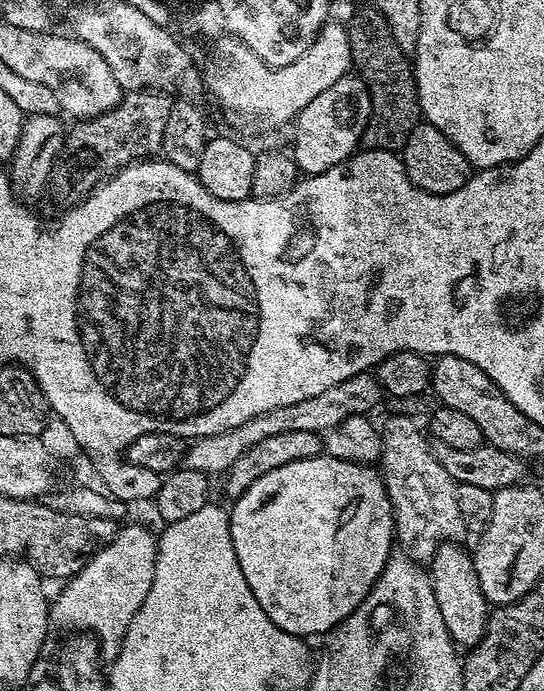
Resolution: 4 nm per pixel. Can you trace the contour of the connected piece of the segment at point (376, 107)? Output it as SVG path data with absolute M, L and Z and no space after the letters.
M374 6L358 11L347 23L353 69L364 79L371 94L371 116L361 147L367 151L400 152L413 128L421 121L414 70L389 30L388 21Z

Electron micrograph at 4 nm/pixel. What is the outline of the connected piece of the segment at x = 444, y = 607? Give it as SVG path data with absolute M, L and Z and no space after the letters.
M456 542L441 544L430 561L430 575L434 586L434 598L438 598L438 610L442 610L442 622L446 622L446 630L453 644L461 649L471 650L484 636L490 605L482 594L482 586L474 570L472 552L459 548L460 546Z

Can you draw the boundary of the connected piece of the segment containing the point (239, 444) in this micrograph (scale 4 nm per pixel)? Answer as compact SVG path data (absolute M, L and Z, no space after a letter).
M359 372L354 378L346 378L346 382L338 382L338 386L330 386L330 390L325 390L323 394L314 394L314 398L306 398L306 402L293 402L290 406L278 406L266 414L258 414L258 418L250 418L250 422L242 422L242 426L234 426L234 430L226 430L222 434L210 434L193 439L187 445L182 461L183 467L209 474L215 474L215 472L223 474L227 472L230 466L234 466L234 462L238 462L238 458L242 458L242 454L246 450L250 450L250 446L258 446L258 442L265 441L273 434L287 434L290 430L310 430L321 434L329 432L331 428L338 426L338 422L342 422L346 418L371 413L371 408L380 399L385 399L385 396L386 393L379 382L376 381L375 375L368 372Z

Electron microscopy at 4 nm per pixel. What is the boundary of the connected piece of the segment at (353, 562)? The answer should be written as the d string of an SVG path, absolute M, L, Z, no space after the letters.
M327 454L295 460L286 466L278 466L278 470L270 470L270 474L262 474L262 478L258 478L258 482L250 486L250 490L235 497L233 504L236 505L231 505L228 521L230 538L234 542L234 554L238 554L238 566L242 566L242 574L246 574L246 582L250 590L254 590L254 598L258 598L258 606L266 610L270 622L274 622L274 626L278 626L291 636L309 638L308 636L316 636L319 632L331 633L336 625L341 624L350 614L354 614L356 607L368 597L374 582L382 574L389 556L394 551L396 519L392 516L392 503L388 491L384 489L381 473L367 464L355 464Z

